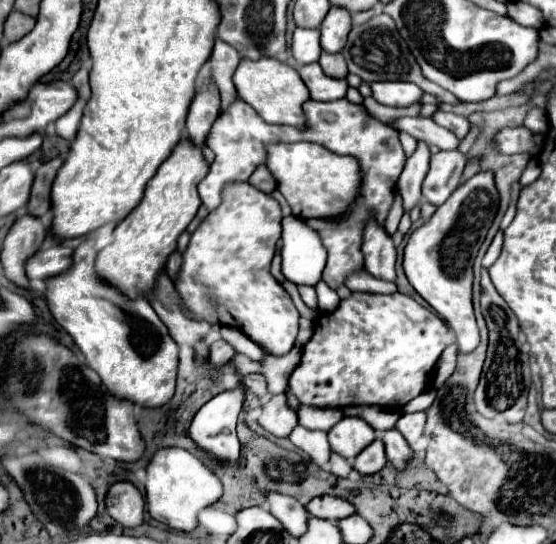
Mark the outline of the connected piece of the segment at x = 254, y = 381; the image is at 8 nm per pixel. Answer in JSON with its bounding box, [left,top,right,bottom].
[239,374,267,396]

